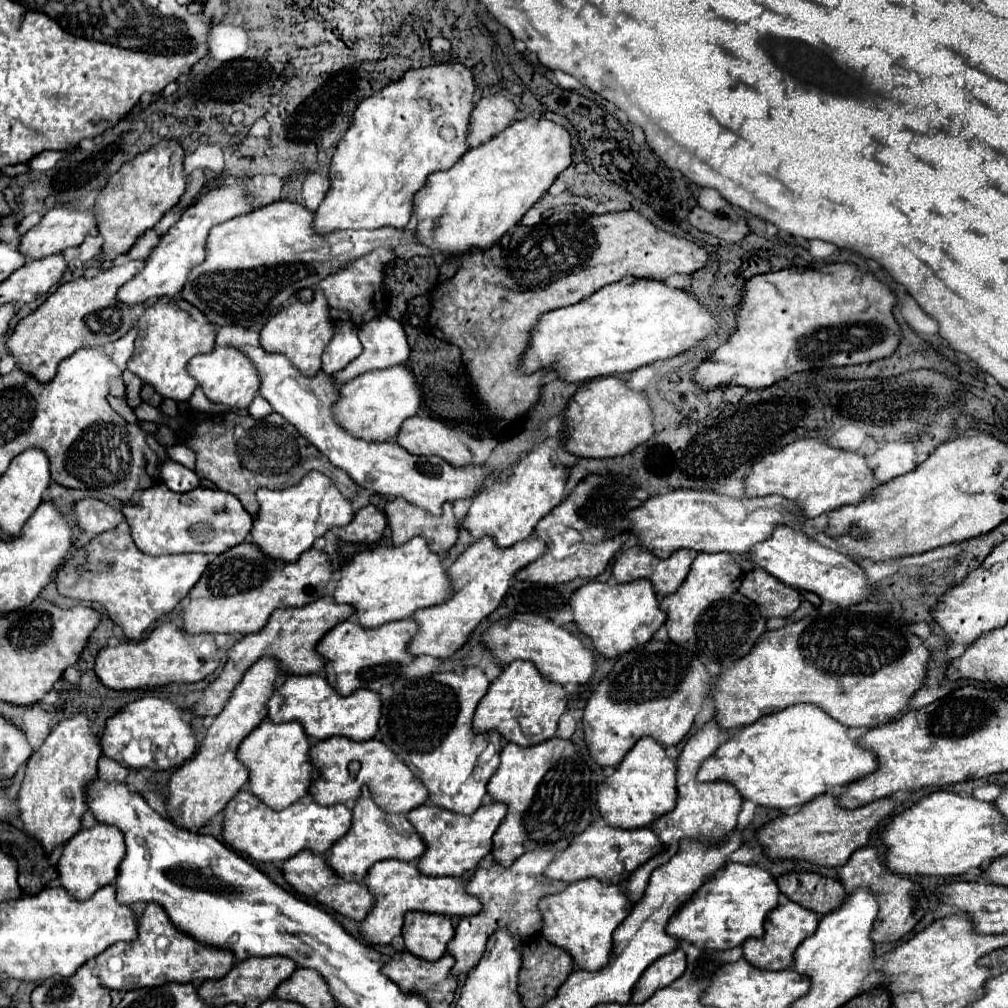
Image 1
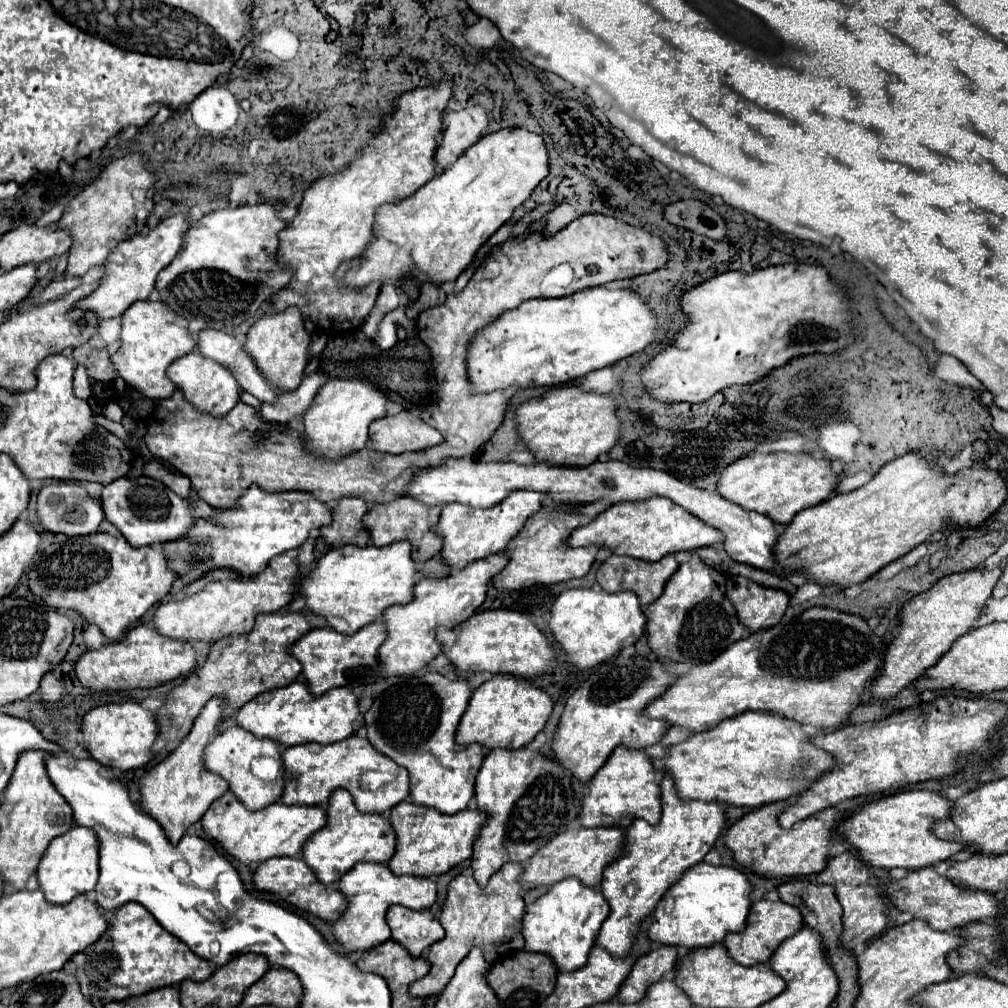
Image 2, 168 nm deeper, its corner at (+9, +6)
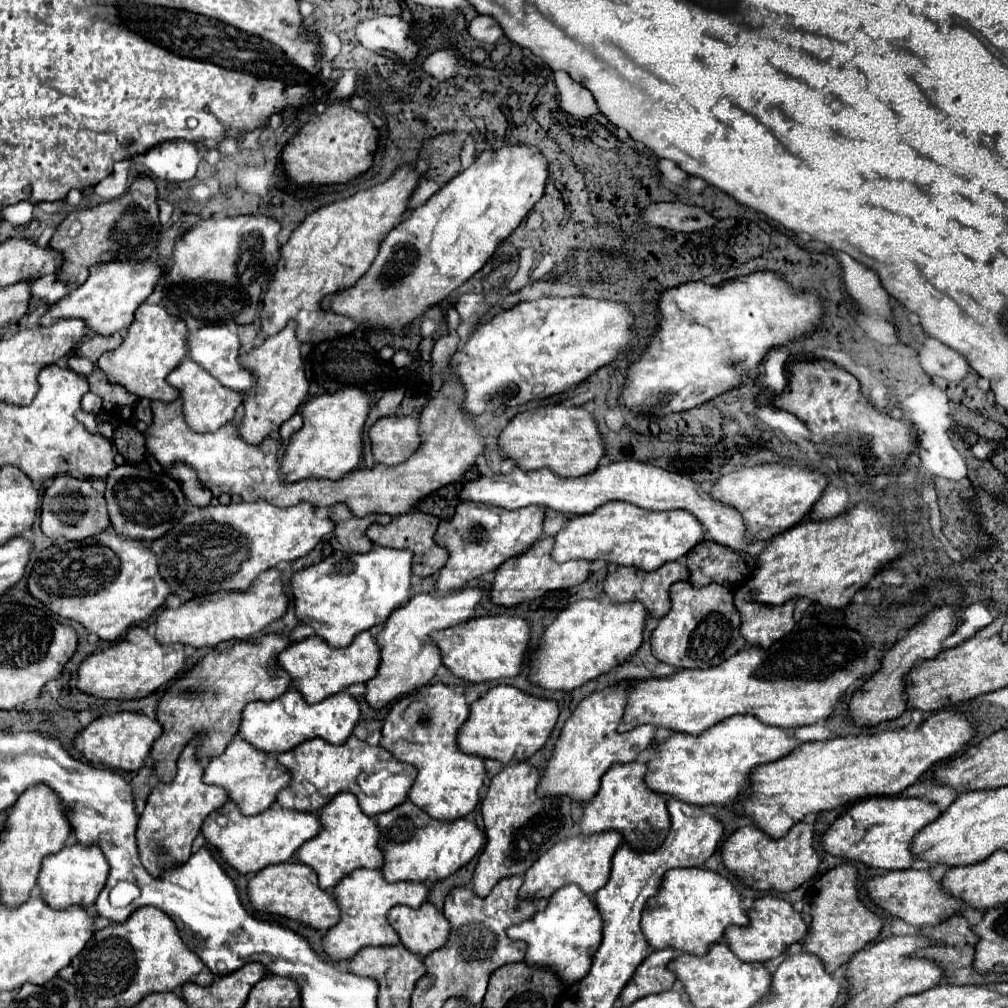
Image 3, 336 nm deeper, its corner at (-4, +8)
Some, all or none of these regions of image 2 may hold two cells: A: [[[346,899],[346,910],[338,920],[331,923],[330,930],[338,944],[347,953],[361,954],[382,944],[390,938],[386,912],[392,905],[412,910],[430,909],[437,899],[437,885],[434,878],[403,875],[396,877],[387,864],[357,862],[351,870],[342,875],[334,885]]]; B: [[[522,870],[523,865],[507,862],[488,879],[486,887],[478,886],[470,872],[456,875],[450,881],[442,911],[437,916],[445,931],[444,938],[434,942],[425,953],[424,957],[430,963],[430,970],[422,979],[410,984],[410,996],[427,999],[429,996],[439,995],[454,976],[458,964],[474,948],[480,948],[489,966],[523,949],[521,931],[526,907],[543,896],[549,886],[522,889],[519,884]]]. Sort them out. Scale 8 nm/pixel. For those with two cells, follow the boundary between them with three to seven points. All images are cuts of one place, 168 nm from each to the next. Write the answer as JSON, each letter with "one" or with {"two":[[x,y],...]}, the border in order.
{"A":"one","B":"one"}

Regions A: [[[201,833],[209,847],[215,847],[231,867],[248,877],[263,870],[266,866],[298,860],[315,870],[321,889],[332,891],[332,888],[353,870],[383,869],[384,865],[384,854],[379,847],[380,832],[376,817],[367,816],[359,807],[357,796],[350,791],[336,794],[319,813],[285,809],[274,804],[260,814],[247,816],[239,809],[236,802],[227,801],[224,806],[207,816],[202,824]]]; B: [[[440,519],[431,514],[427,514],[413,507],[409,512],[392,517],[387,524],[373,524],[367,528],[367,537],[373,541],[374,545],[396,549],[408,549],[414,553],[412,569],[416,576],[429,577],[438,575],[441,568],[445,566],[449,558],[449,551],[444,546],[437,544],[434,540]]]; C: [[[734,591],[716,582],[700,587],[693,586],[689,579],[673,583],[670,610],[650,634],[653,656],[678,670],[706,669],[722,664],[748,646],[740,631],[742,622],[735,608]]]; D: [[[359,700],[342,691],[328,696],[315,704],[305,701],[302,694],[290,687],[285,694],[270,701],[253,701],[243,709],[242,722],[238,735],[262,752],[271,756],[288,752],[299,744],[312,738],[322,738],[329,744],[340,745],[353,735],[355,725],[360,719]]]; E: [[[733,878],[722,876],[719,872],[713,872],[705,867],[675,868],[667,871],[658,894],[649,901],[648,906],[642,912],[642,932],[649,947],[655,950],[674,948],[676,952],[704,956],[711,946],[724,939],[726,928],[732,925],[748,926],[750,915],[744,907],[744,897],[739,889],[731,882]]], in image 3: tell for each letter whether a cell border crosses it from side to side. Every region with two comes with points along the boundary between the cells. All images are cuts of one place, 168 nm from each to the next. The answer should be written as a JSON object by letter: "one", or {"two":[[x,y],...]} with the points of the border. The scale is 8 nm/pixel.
{"A":{"two":[[319,813],[318,816],[321,819],[322,827],[297,851],[295,854],[296,859]]},"B":"one","C":"one","D":"one","E":"one"}

